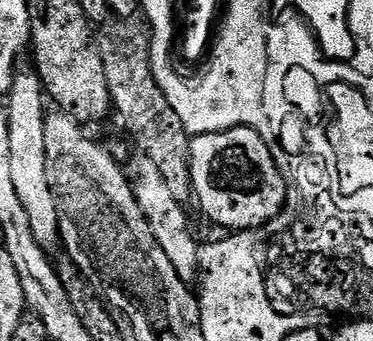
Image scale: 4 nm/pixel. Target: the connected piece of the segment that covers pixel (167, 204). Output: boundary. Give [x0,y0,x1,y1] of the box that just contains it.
[130,156,200,283]

